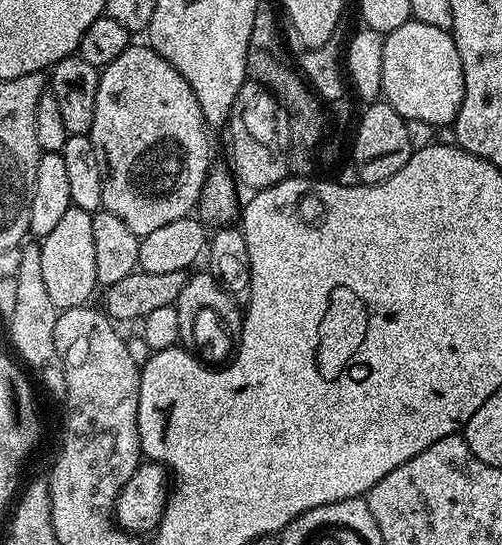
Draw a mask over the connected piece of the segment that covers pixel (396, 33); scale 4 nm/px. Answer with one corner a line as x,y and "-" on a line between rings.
411,20
385,35
385,39
381,97
401,118
424,120
424,124
432,124
436,128
449,127
460,112
460,104
464,100
464,68
460,64
460,52
456,52
453,33
432,28
432,24

